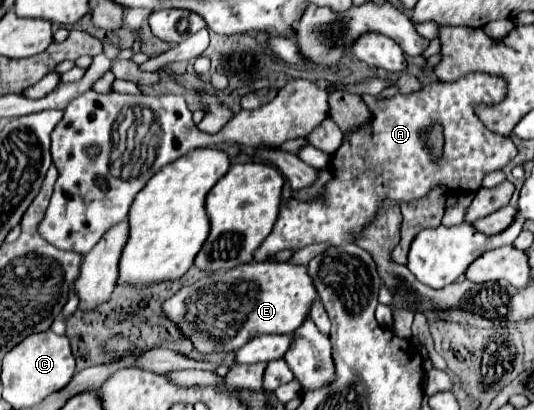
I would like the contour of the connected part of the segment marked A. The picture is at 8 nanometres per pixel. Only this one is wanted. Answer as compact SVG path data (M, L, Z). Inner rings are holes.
M474 71L456 81L426 83L406 95L362 95L370 117L350 133L344 133L340 149L332 155L332 177L324 185L322 195L308 201L294 197L286 203L282 201L274 229L254 253L254 259L266 261L282 249L298 251L314 243L354 243L364 227L376 219L384 201L394 201L396 205L412 203L436 187L446 187L452 195L476 193L482 187L484 175L504 169L518 155L508 135L488 131L476 115L478 105L500 103L508 93L506 85L502 75ZM434 125L442 125L442 155L434 155L428 141Z

